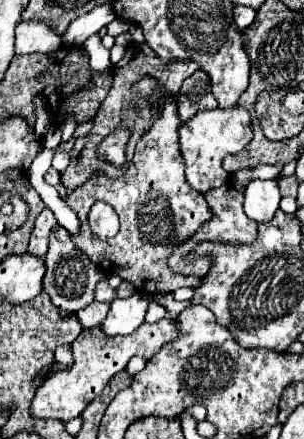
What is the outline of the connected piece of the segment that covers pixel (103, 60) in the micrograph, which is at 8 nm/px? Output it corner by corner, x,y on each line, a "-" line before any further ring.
94,34
90,40
86,40
86,50
90,56
90,66
92,70
96,70
98,74
108,74
112,70
112,62
110,62
110,50
106,50
100,42
100,36

